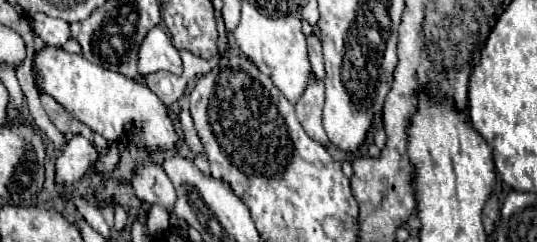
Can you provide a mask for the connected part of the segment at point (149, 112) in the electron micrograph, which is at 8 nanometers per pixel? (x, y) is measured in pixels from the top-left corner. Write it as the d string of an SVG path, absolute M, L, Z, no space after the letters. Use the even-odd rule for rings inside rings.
M45 44L35 52L33 78L39 80L43 92L53 96L73 118L109 142L119 142L127 132L133 132L131 144L143 144L147 150L171 148L177 142L167 106L143 82L139 84L123 74L105 70L81 54L69 54L63 48Z

